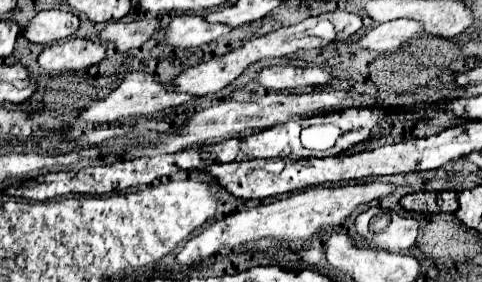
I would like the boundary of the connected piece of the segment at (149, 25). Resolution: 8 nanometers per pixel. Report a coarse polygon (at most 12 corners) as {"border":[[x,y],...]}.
{"border":[[156,17],[132,23],[110,21],[100,31],[102,43],[130,51],[158,29]]}

